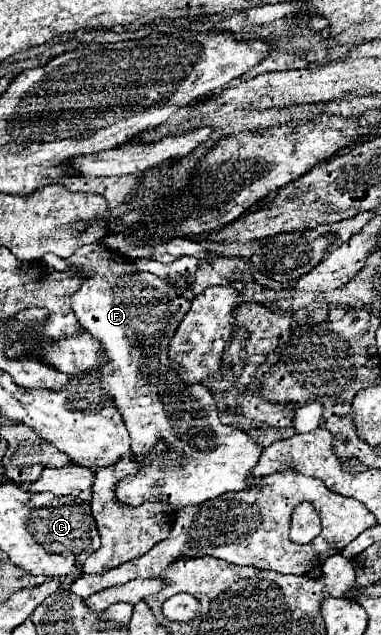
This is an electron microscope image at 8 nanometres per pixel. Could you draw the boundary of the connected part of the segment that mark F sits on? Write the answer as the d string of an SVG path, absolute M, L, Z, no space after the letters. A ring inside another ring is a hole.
M88 244L76 250L68 264L84 272L84 282L71 297L71 307L78 322L84 324L84 328L104 346L108 364L100 368L98 378L104 390L112 394L114 404L128 428L134 458L142 464L140 474L126 476L116 484L118 502L124 506L166 502L178 512L184 506L202 504L204 500L220 494L254 486L256 482L250 482L248 476L260 458L262 446L254 444L246 432L221 424L214 396L208 392L208 388L202 384L184 384L168 360L168 344L192 304L190 290L194 286L194 278L188 278L188 288L172 288L172 284L166 280L138 270L128 258L112 252L104 244ZM196 424L200 424L200 430L194 428ZM158 444L164 444L164 452L156 456L154 448Z

